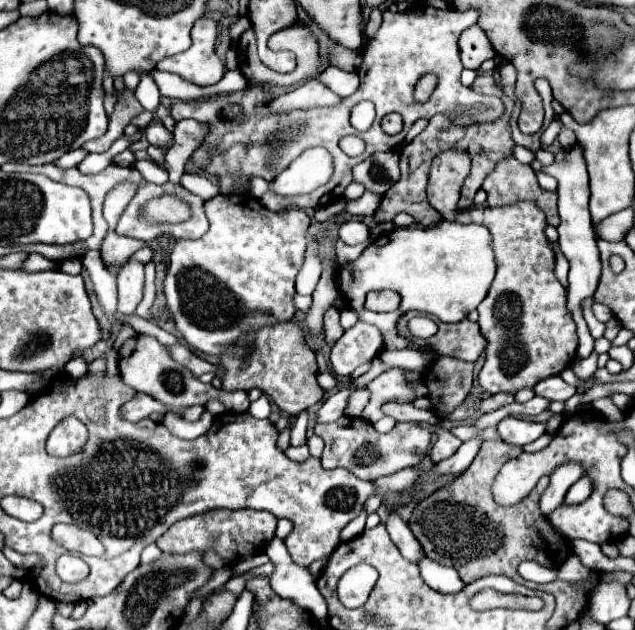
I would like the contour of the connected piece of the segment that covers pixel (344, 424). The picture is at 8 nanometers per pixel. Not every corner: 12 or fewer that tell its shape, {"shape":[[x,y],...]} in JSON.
{"shape":[[363,418],[317,424],[321,466],[377,480],[417,466],[431,432]]}

